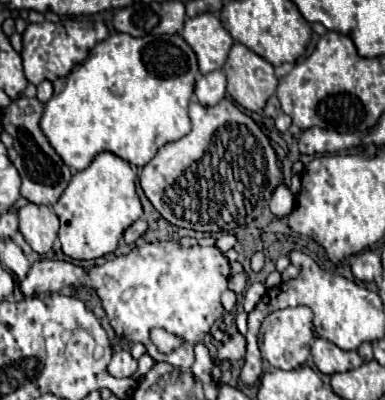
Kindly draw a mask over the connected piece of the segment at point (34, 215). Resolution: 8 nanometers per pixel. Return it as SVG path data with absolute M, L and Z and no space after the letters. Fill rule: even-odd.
M28 203L26 207L18 209L18 227L26 243L36 253L44 255L52 249L52 243L58 237L60 221L50 207Z

